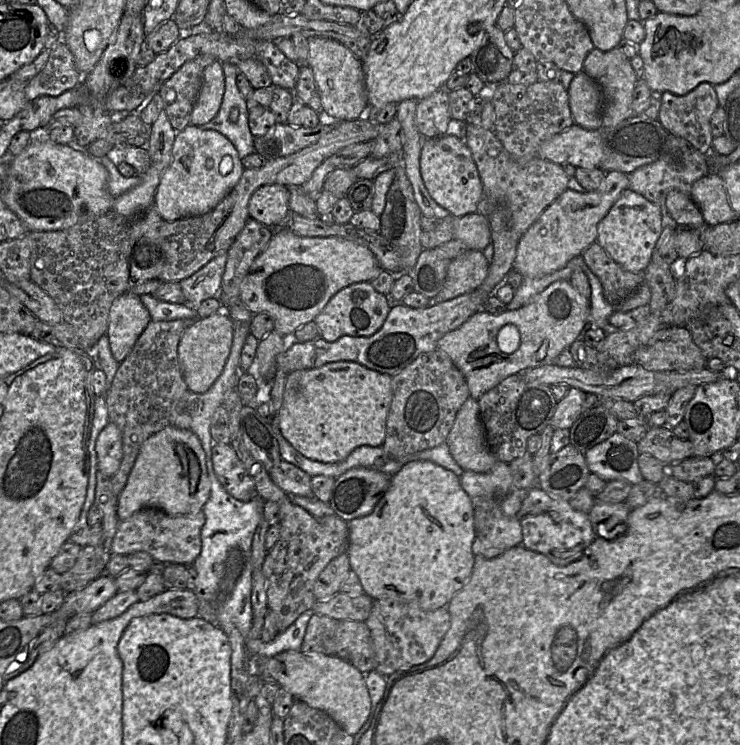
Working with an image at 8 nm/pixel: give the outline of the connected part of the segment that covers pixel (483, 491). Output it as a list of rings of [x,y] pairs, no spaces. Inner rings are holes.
[[[497,461],[487,473],[464,471],[459,479],[460,485],[468,494],[473,507],[475,532],[472,544],[473,555],[492,559],[510,548],[521,545],[522,529],[517,513],[521,508],[526,491],[522,491],[514,485],[509,465]]]

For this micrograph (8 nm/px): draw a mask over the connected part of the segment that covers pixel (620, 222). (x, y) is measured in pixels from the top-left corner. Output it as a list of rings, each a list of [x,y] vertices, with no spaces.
[[[626,188],[598,223],[596,242],[623,269],[643,273],[651,262],[653,248],[663,227],[664,218],[659,206]]]

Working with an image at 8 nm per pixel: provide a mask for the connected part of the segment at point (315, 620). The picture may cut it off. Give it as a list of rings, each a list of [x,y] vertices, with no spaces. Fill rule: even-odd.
[[[314,613],[309,619],[300,651],[336,656],[336,631],[339,623],[337,619]]]

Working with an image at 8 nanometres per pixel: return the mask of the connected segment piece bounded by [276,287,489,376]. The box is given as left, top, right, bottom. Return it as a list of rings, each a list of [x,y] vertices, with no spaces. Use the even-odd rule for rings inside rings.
[[[479,287],[474,291],[463,294],[451,300],[438,304],[429,304],[425,308],[411,308],[402,303],[392,301],[392,307],[382,327],[368,337],[341,336],[334,342],[328,342],[321,337],[307,342],[291,341],[286,349],[276,358],[277,371],[290,374],[296,370],[319,368],[327,363],[337,361],[353,361],[368,369],[395,376],[406,366],[413,362],[419,355],[432,352],[437,349],[437,342],[448,332],[456,330],[464,324],[473,314],[482,310],[489,295]]]

